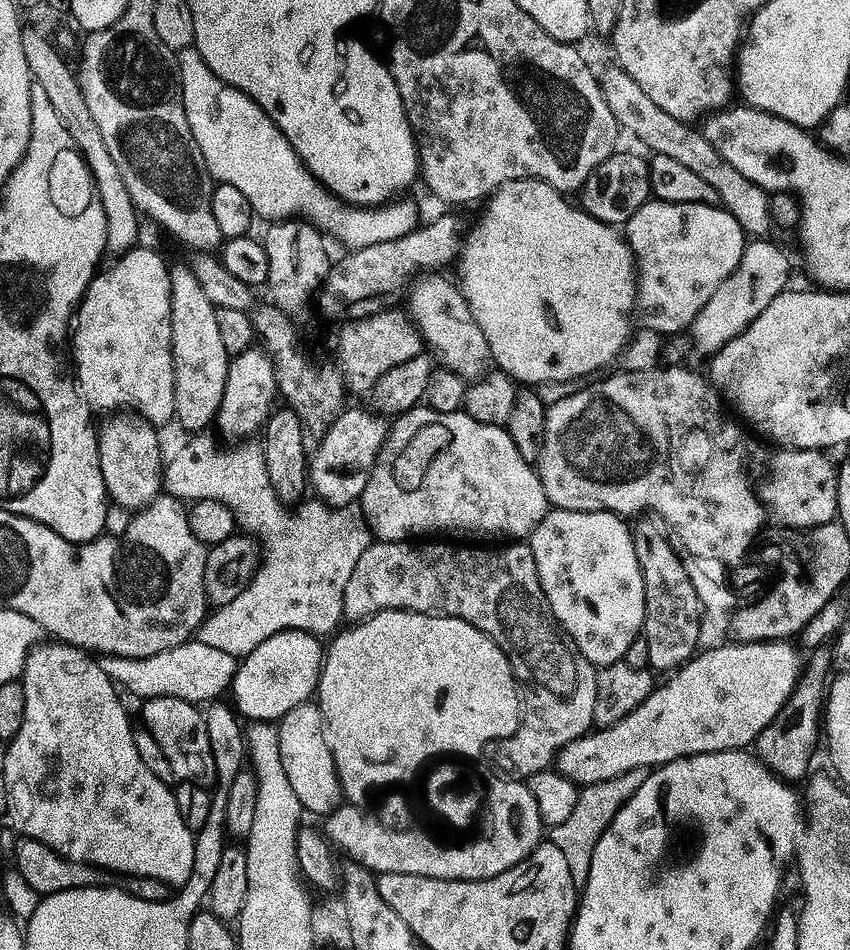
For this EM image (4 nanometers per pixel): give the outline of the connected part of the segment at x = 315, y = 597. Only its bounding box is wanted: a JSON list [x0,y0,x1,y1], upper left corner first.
[164,434,374,658]

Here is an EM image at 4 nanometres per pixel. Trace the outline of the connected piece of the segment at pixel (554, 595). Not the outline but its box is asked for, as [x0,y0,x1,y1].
[530,510,646,669]

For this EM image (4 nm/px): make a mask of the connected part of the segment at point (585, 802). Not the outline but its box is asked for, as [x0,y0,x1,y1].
[550,771,644,877]

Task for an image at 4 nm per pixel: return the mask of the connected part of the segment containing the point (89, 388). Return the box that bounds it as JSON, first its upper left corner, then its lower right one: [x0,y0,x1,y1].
[74,246,176,426]

